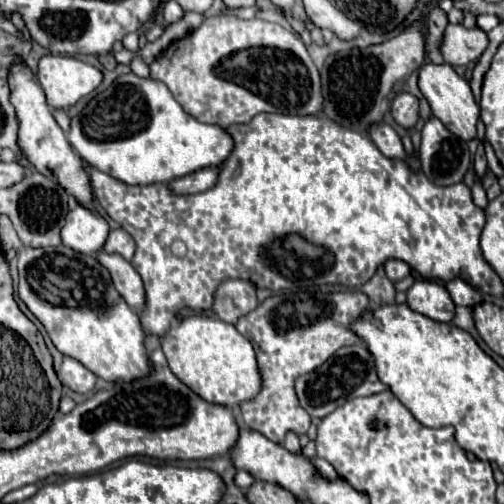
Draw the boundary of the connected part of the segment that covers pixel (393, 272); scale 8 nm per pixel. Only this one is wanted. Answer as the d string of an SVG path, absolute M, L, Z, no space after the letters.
M387 259L387 261L383 263L383 267L385 267L387 277L389 277L393 283L399 281L399 279L403 279L403 277L407 277L407 275L411 273L409 265L407 265L405 261L399 261L399 259Z

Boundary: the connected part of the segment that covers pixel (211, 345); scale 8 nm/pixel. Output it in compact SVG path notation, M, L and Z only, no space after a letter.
M193 315L171 327L161 341L171 371L209 403L235 407L253 399L263 385L253 345L229 323L207 315Z

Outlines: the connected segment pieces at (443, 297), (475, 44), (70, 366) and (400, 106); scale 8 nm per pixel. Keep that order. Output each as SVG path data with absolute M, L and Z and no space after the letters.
M415 279L407 289L407 305L435 321L449 323L455 315L455 303L451 301L445 285L431 279Z
M449 23L445 27L441 55L449 65L469 65L475 63L487 47L487 35L473 27L465 29L463 25Z
M73 357L63 359L57 375L59 375L61 383L67 385L75 393L89 393L95 387L95 381L97 381L97 377Z
M399 93L391 103L391 115L397 125L413 129L419 119L419 99L411 93Z

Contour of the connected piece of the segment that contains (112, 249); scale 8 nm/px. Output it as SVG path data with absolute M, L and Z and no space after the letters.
M115 229L107 237L105 251L107 253L119 253L127 261L131 261L133 253L135 253L135 241L133 241L133 237L125 229Z

